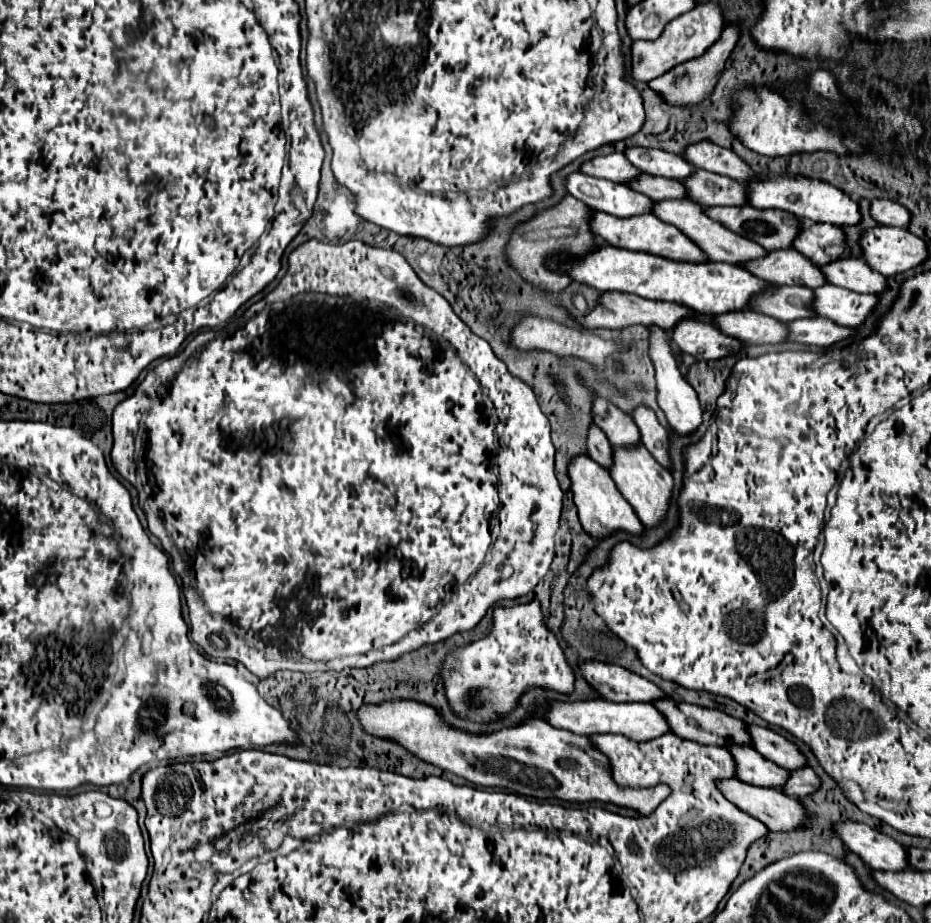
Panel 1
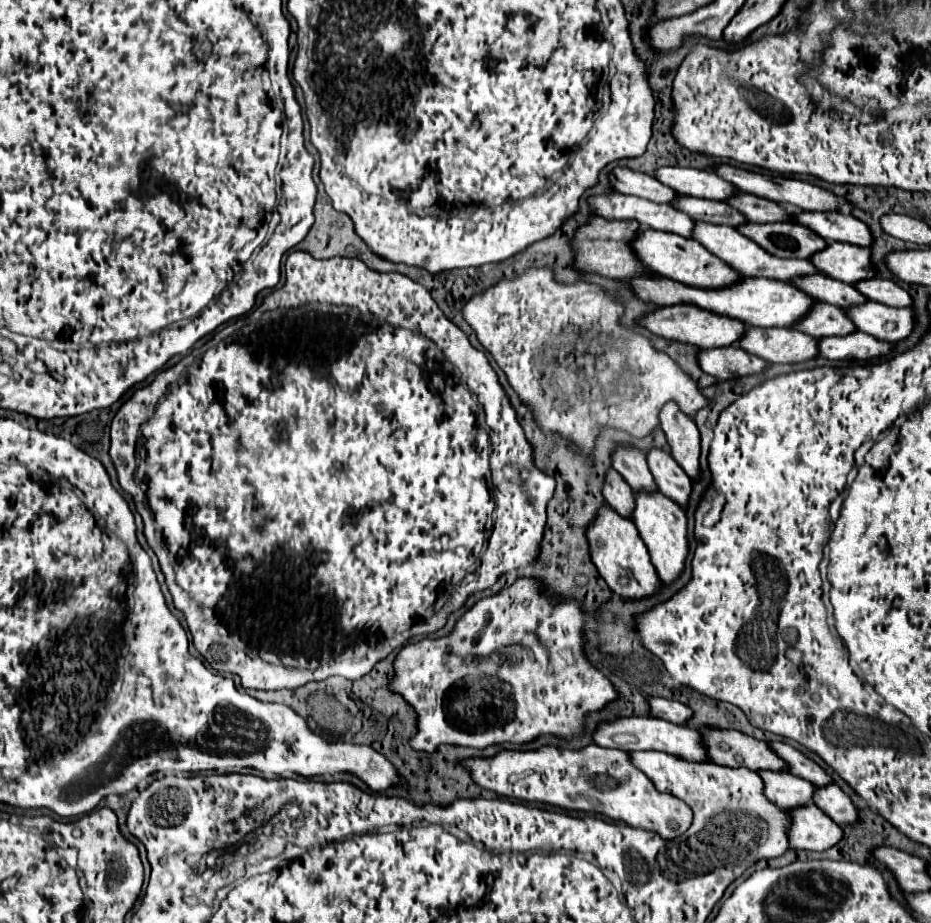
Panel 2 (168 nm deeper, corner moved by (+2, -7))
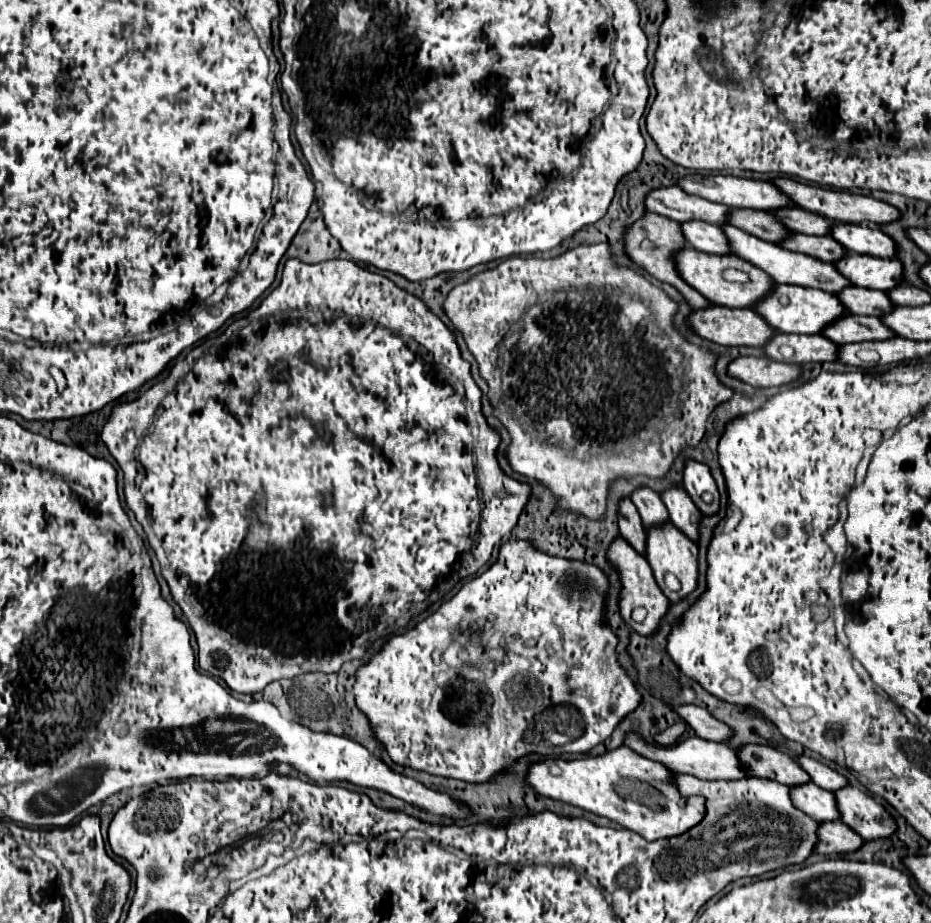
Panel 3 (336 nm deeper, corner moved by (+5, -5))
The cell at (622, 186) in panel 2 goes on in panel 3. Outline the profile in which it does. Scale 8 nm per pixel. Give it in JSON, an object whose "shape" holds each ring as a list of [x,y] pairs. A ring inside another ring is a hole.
{"shape":[[[662,187],[648,191],[644,205],[648,211],[660,213],[672,221],[690,221],[690,219],[702,219],[714,225],[724,225],[726,215],[730,207],[718,205],[712,201],[706,201],[696,195],[684,193],[680,187]]]}

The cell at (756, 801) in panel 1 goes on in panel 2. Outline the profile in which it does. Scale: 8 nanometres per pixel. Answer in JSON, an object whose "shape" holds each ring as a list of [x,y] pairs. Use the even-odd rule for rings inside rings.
{"shape":[[[809,803],[809,807],[799,807],[797,811],[789,813],[793,819],[789,829],[789,841],[793,849],[825,851],[837,845],[843,837],[843,827],[825,815],[817,805]]]}

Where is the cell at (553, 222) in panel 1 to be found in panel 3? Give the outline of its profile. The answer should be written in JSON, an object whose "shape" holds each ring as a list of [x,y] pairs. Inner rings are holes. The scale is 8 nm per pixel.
{"shape":[[[644,213],[638,221],[634,221],[634,225],[630,229],[626,229],[624,233],[624,251],[626,255],[636,263],[640,265],[642,269],[646,269],[652,277],[656,277],[658,281],[662,283],[668,283],[672,287],[676,287],[682,297],[688,301],[688,305],[692,309],[700,309],[700,307],[708,307],[710,301],[706,301],[696,289],[692,289],[688,283],[682,281],[682,277],[678,277],[676,269],[674,269],[674,263],[672,263],[672,253],[682,249],[684,247],[684,237],[680,233],[680,227],[678,223],[670,221],[668,217],[660,217],[658,213]]]}

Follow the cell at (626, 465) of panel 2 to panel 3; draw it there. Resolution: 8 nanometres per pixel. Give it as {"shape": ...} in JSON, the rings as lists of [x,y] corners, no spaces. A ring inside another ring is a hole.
{"shape":[[[638,487],[634,489],[632,493],[632,503],[636,505],[640,517],[642,517],[642,523],[648,527],[648,525],[660,525],[664,521],[668,521],[668,511],[660,499],[660,495],[650,489],[650,487]]]}

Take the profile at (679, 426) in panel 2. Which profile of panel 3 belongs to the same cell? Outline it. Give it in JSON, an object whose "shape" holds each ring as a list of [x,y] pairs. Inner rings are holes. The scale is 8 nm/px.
{"shape":[[[686,461],[684,467],[684,489],[688,491],[688,495],[692,497],[692,501],[696,503],[696,507],[704,513],[704,515],[714,515],[720,509],[720,495],[718,495],[718,487],[710,475],[710,469],[704,463],[698,461]],[[704,495],[710,495],[712,501],[708,503],[704,499]]]}

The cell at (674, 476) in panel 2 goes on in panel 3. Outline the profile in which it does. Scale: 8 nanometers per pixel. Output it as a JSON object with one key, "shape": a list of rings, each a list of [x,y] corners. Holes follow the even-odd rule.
{"shape":[[[680,485],[664,489],[662,501],[670,513],[670,521],[678,529],[682,529],[690,539],[698,541],[698,523],[702,519],[702,513],[698,513],[698,507],[694,505],[686,489]]]}

